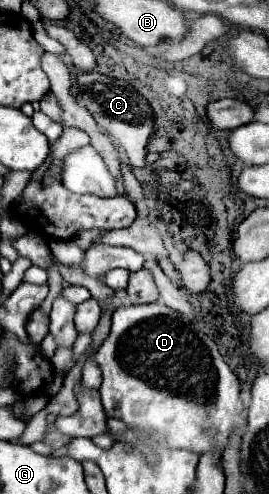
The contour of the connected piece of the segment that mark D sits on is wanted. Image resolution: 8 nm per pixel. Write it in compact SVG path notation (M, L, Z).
M139 304L139 306L121 306L113 312L113 318L111 318L111 332L109 336L105 338L103 346L97 350L95 354L97 358L97 364L103 372L103 384L101 384L101 400L103 400L103 408L107 412L109 418L119 418L123 420L129 428L137 430L137 432L143 432L143 434L153 434L153 436L159 436L169 448L183 448L183 450L191 450L195 452L197 456L203 456L203 454L209 454L209 452L219 452L223 454L227 444L229 444L229 436L239 428L243 430L245 428L245 408L243 408L243 402L239 398L239 392L241 392L241 386L239 386L239 378L233 374L233 370L225 364L223 356L219 354L219 348L215 344L215 340L211 336L207 336L205 332L201 332L189 318L181 316L179 312L163 306L163 304Z

